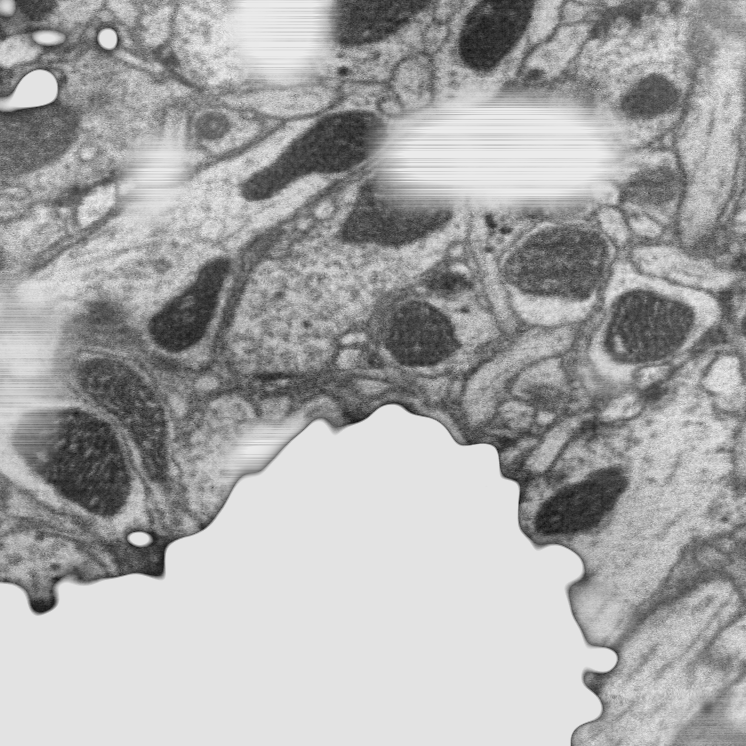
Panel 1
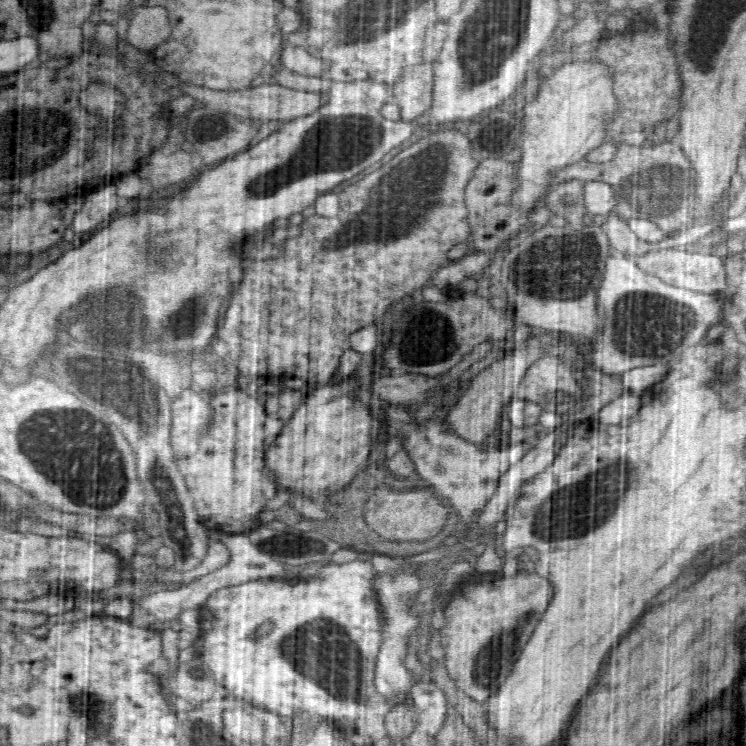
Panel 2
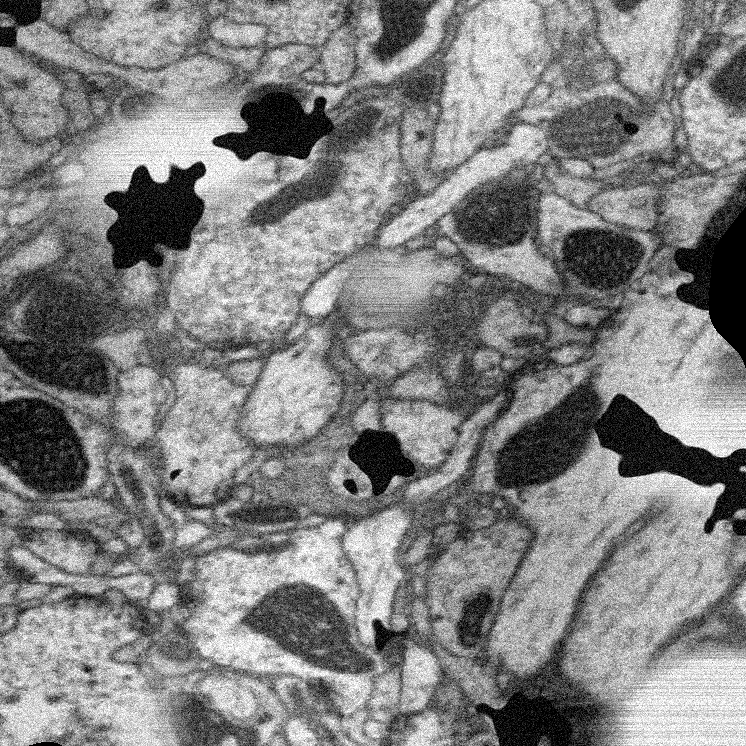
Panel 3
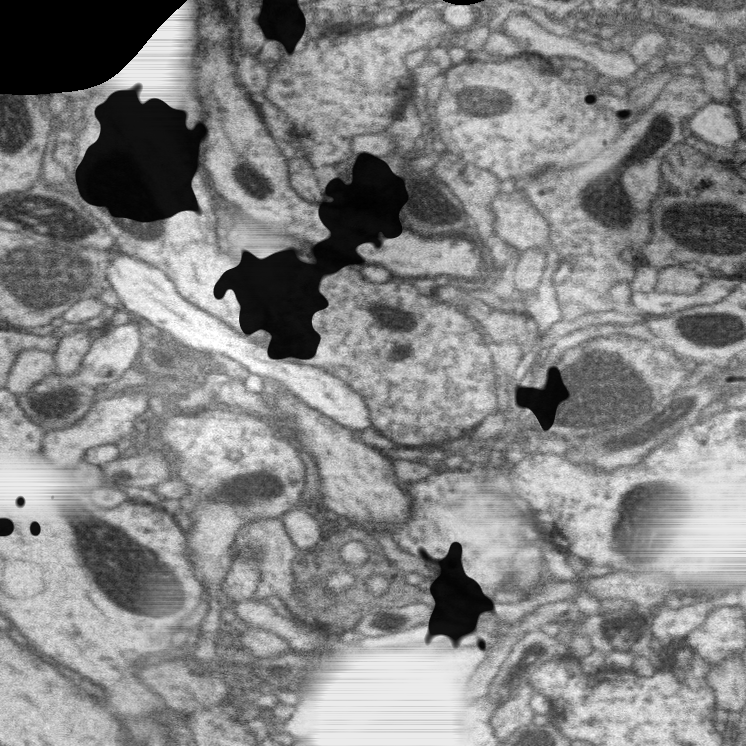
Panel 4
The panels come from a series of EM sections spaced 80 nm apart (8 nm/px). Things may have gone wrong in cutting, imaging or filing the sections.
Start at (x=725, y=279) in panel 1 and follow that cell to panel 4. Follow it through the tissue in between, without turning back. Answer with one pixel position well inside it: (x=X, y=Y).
(x=31, y=365)

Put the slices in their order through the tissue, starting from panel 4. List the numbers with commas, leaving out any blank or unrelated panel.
4, 3, 2, 1

